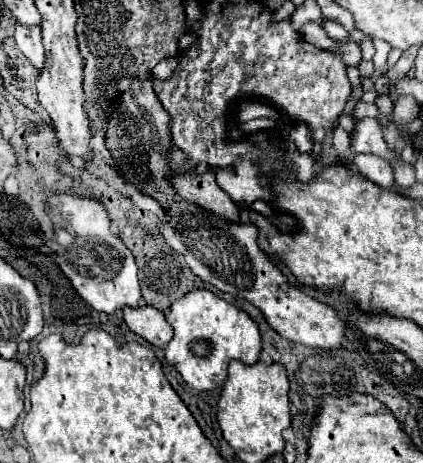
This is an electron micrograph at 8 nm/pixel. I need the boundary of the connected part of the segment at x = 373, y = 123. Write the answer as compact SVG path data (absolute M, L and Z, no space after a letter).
M362 118L356 122L356 128L350 136L350 146L354 148L354 152L376 154L376 156L382 156L384 160L394 158L394 154L390 152L388 144L382 138L376 118Z

